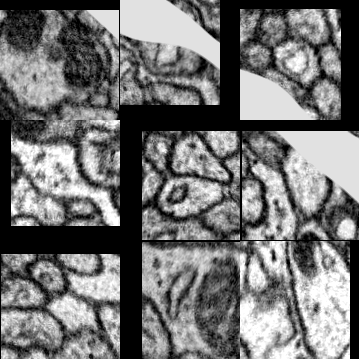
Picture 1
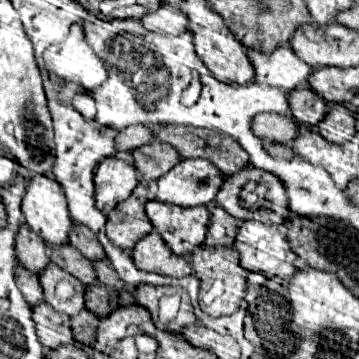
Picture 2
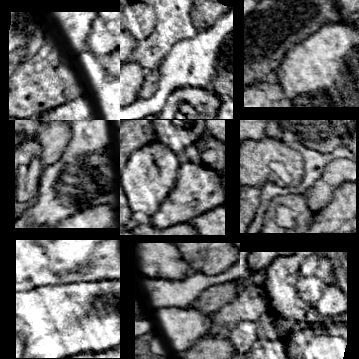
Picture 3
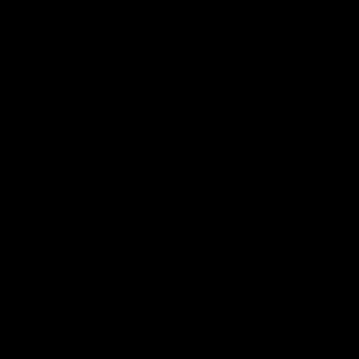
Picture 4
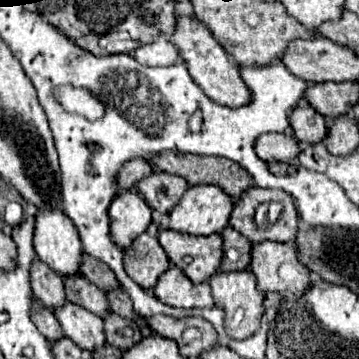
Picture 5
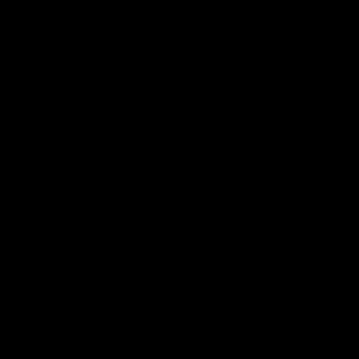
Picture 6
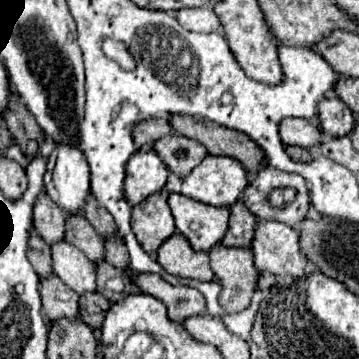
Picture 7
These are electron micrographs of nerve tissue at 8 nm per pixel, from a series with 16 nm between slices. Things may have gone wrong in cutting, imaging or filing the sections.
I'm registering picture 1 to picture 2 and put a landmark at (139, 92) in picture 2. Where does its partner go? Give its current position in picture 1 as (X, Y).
(232, 289)

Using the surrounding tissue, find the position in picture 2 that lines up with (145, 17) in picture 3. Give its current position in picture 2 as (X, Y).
(341, 130)

